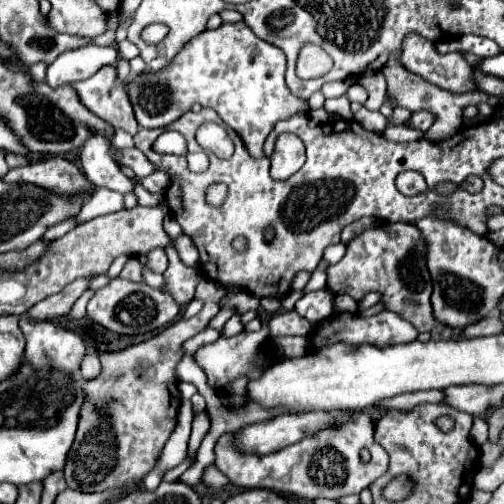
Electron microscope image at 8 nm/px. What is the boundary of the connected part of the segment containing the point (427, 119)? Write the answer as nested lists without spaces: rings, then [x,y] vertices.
[[[417,111],[407,123],[413,125],[415,129],[423,129],[423,131],[427,131],[427,129],[433,125],[433,121],[435,121],[433,113],[429,113],[429,111]]]

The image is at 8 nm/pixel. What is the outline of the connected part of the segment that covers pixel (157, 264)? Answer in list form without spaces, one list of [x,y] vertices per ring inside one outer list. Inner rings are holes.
[[[157,247],[157,249],[151,249],[151,251],[149,251],[149,267],[151,267],[155,273],[163,273],[163,271],[167,269],[165,249]]]

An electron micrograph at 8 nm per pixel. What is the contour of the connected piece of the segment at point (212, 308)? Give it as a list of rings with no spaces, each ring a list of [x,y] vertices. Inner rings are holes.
[[[203,277],[201,283],[197,285],[195,295],[205,301],[203,309],[191,317],[191,319],[179,319],[171,327],[167,327],[163,333],[157,337],[143,341],[139,345],[133,345],[131,349],[125,349],[123,353],[103,353],[101,363],[103,371],[97,379],[85,383],[85,393],[87,393],[87,403],[83,405],[83,413],[79,419],[79,429],[75,437],[75,445],[71,447],[71,453],[67,455],[67,465],[65,465],[65,481],[71,489],[83,491],[83,493],[97,493],[103,489],[113,489],[113,487],[135,487],[157,463],[169,435],[173,433],[177,425],[177,415],[179,415],[179,405],[181,405],[181,395],[177,389],[177,379],[175,379],[175,367],[183,357],[183,343],[191,339],[193,335],[201,333],[207,329],[209,321],[219,313],[221,309],[221,299],[227,295],[225,287],[219,285],[217,281]],[[105,395],[109,401],[105,403]]]

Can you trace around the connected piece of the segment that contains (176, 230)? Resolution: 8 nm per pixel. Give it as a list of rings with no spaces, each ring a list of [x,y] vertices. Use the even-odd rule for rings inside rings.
[[[168,214],[165,217],[163,221],[163,227],[166,233],[169,235],[171,241],[183,235],[183,229],[181,229],[181,225],[177,223],[176,219],[172,214]]]

